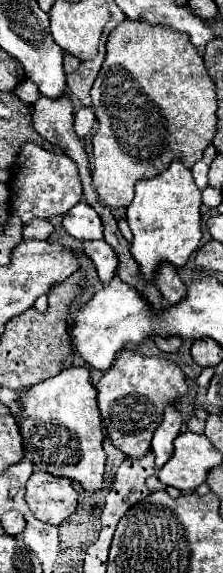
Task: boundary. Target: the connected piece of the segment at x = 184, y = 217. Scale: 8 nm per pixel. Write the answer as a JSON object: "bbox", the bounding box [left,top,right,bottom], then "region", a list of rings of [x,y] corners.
{"bbox":[127,159,201,281],"region":[[[175,159],[167,171],[163,171],[161,175],[153,177],[153,179],[143,179],[135,185],[135,199],[131,201],[131,205],[127,207],[127,223],[133,231],[133,259],[137,261],[143,277],[147,281],[155,279],[155,273],[159,269],[159,265],[169,263],[175,267],[183,267],[187,263],[187,259],[191,257],[193,251],[197,251],[199,241],[201,241],[201,191],[197,189],[191,171],[187,167],[183,167],[179,163],[179,159]]]}

